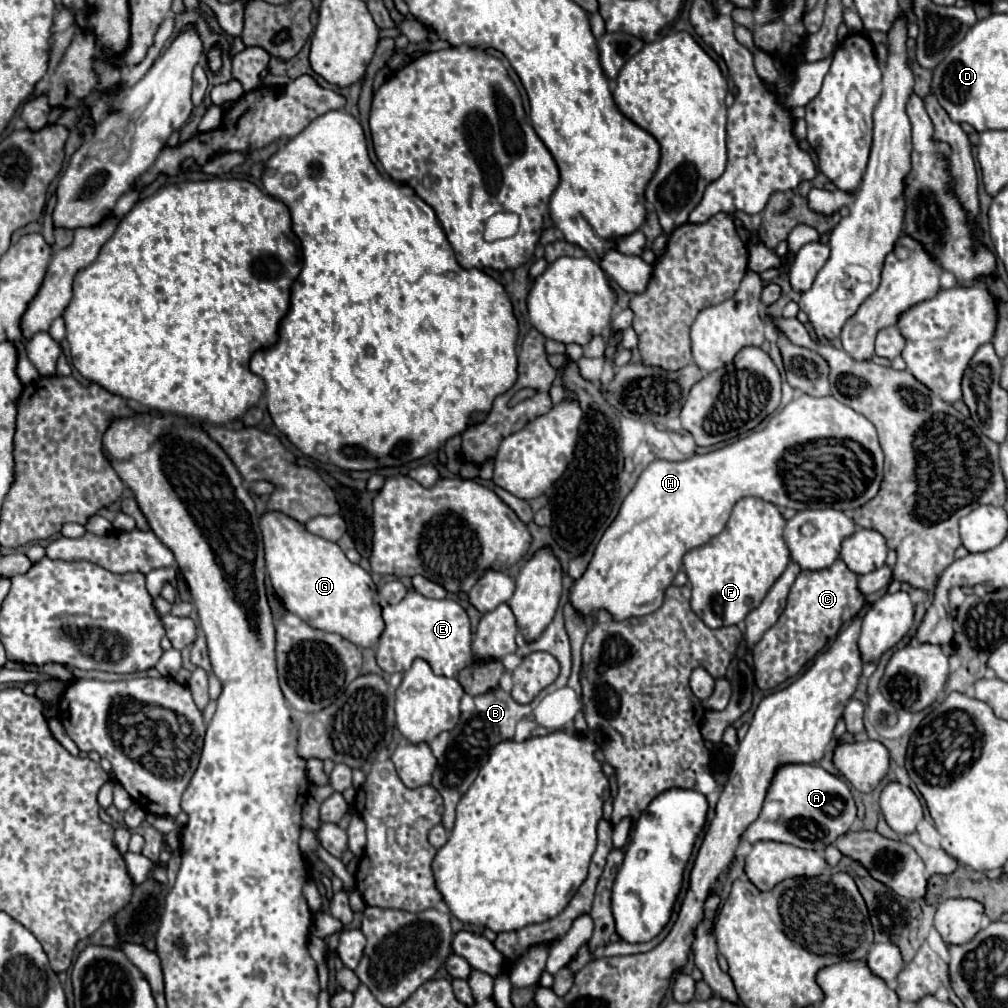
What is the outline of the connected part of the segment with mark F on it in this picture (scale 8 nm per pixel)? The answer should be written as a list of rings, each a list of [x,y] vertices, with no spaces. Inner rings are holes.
[[[741,498],[727,526],[709,544],[689,550],[683,566],[691,582],[691,608],[709,626],[721,628],[741,622],[765,598],[789,564],[789,548],[783,540],[785,518],[779,508],[761,498]]]

